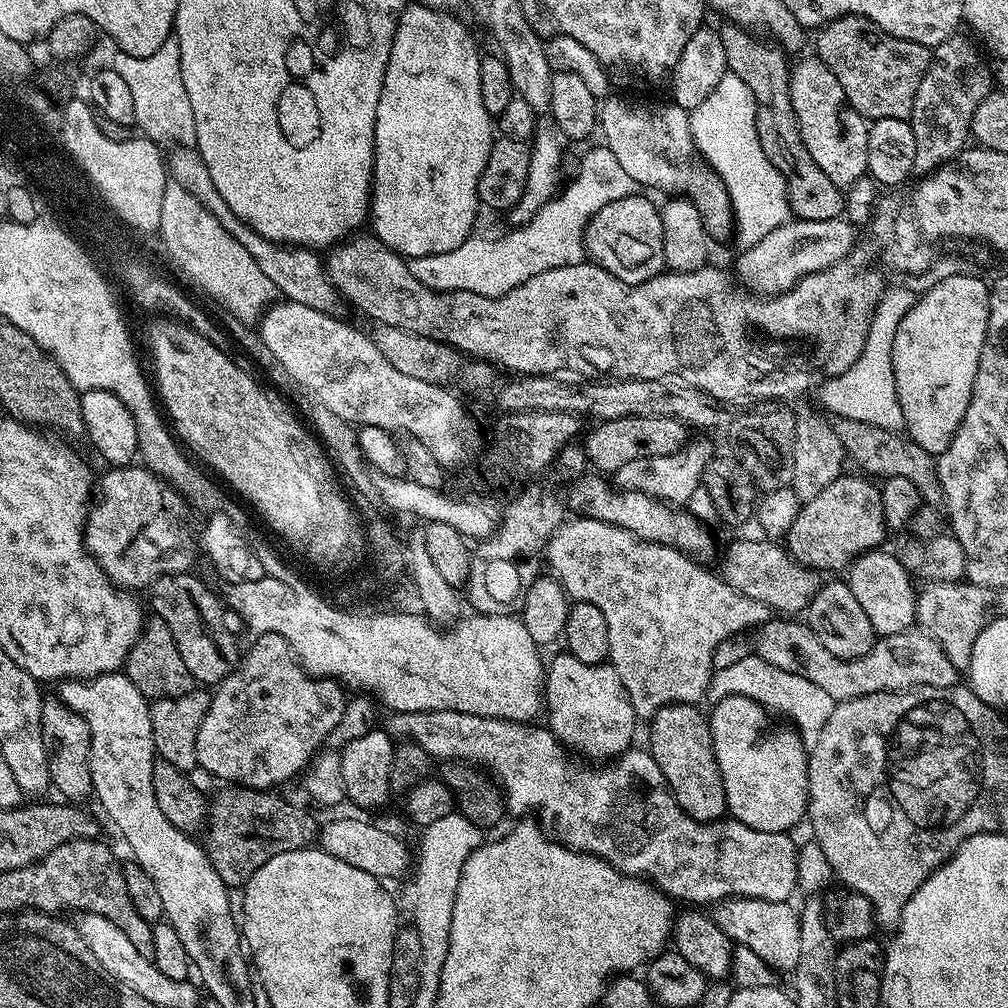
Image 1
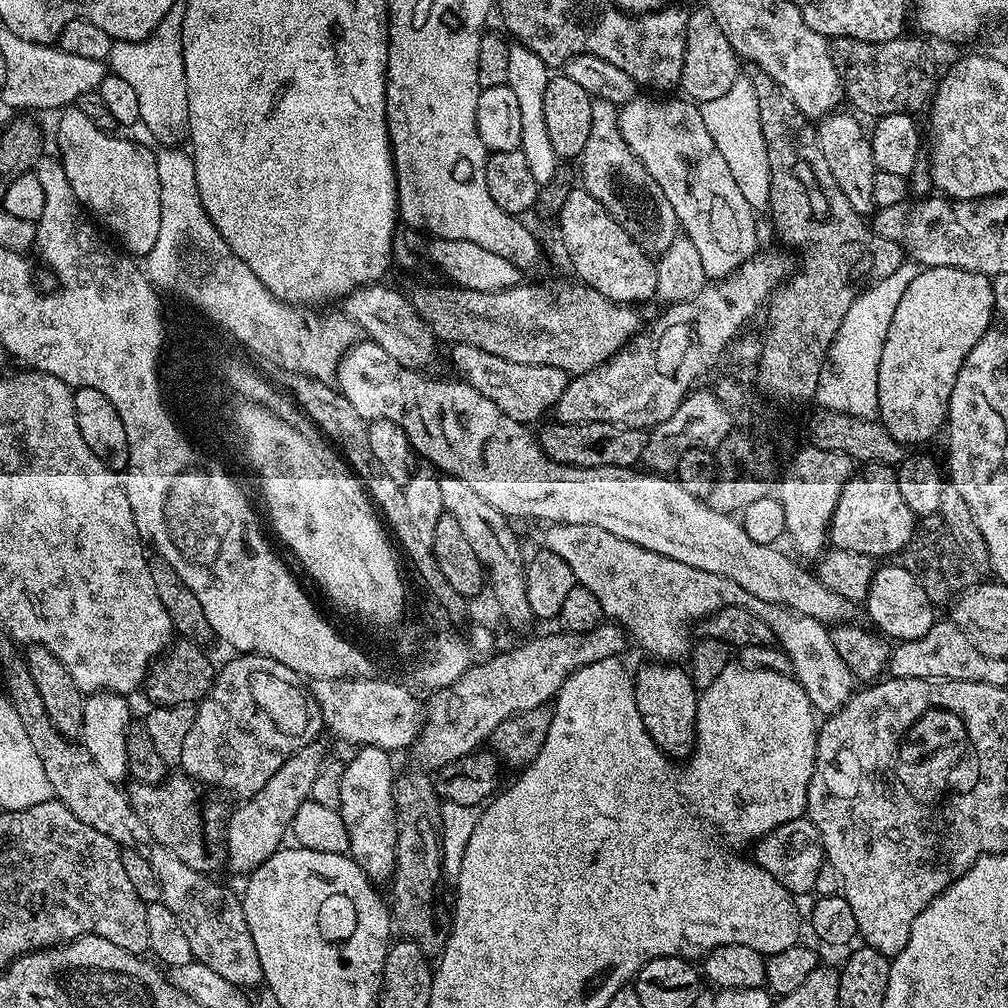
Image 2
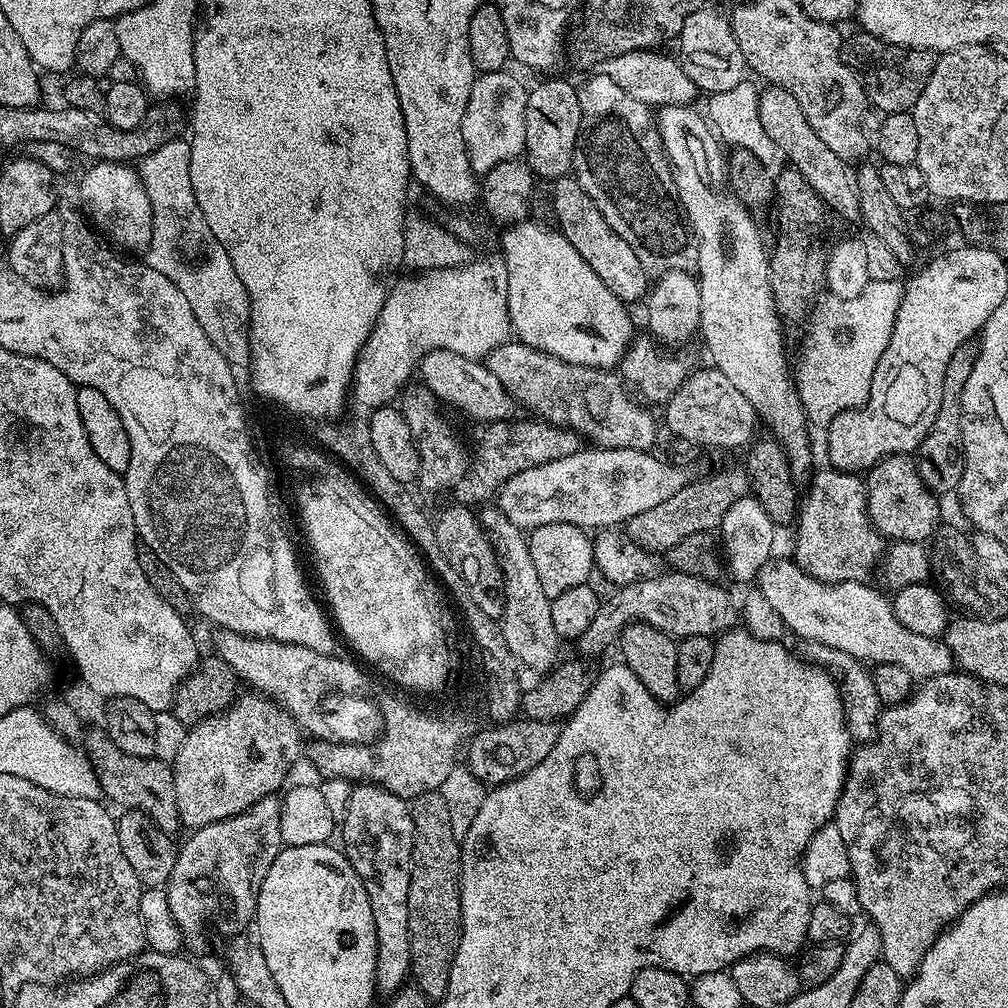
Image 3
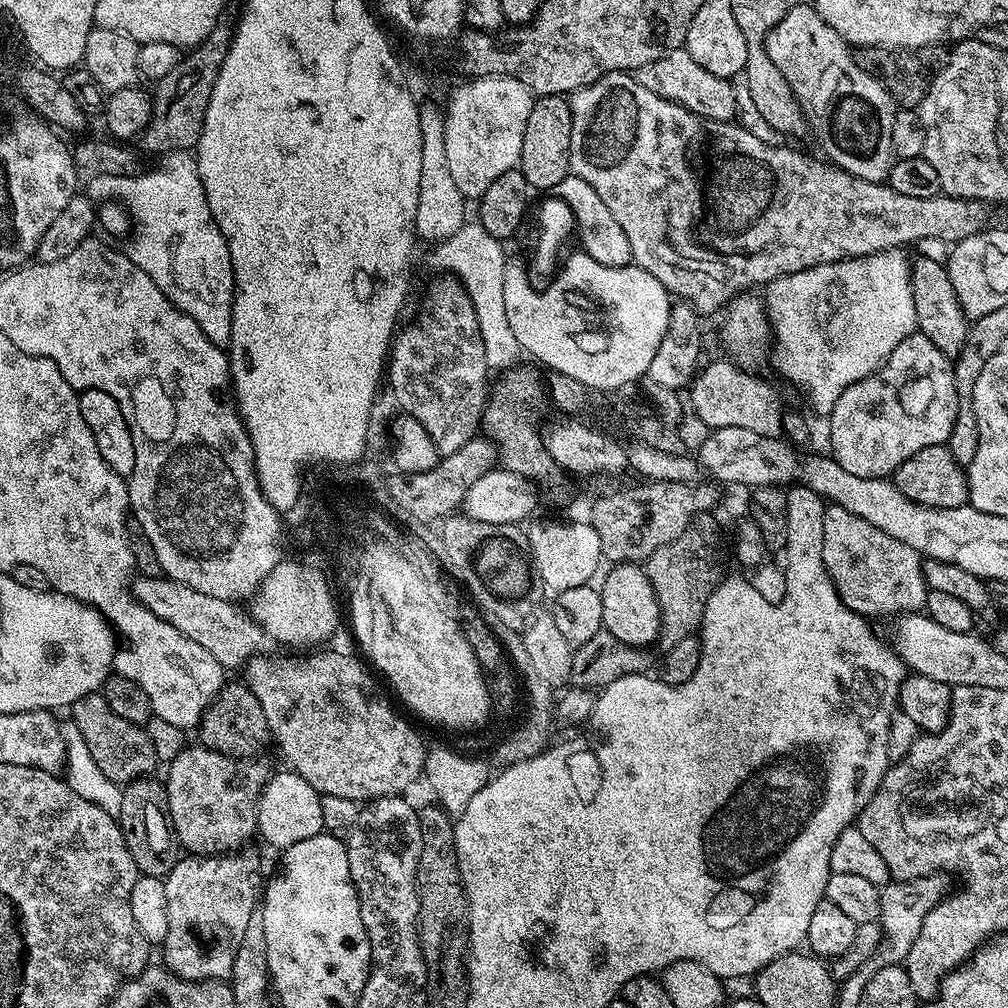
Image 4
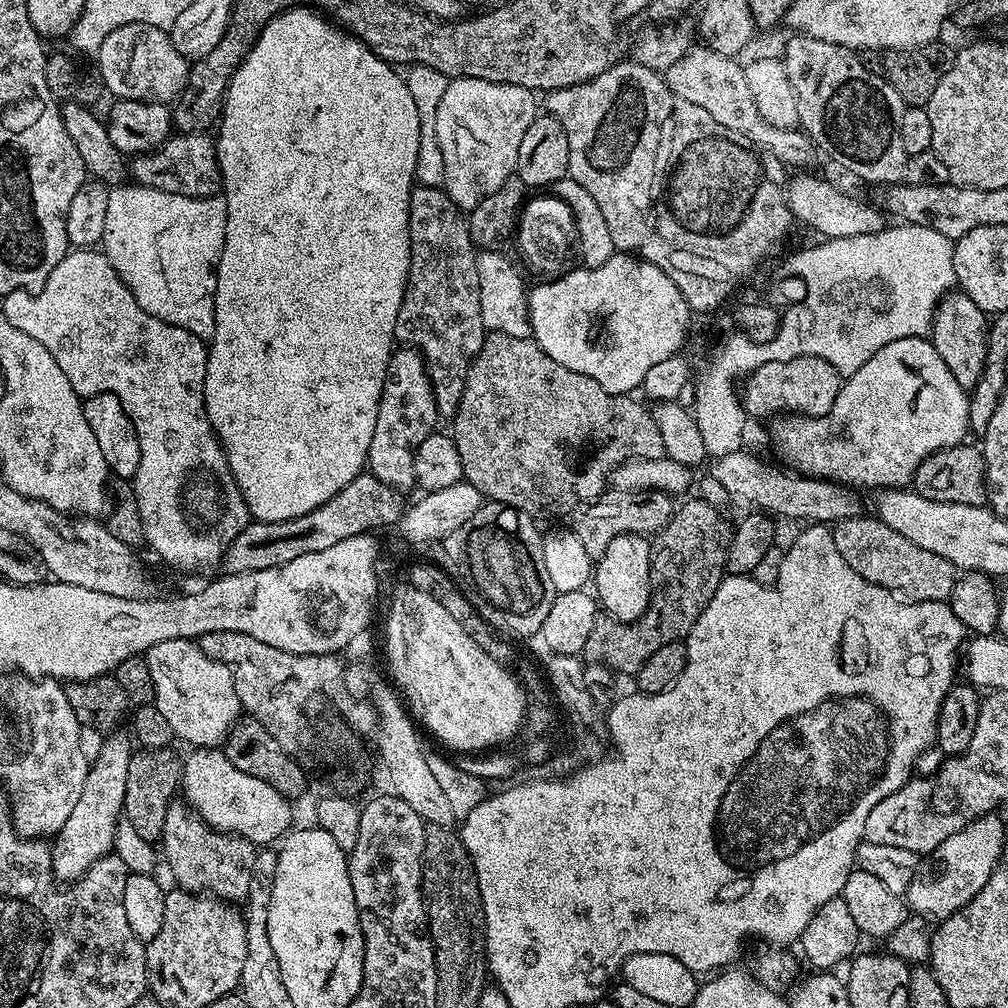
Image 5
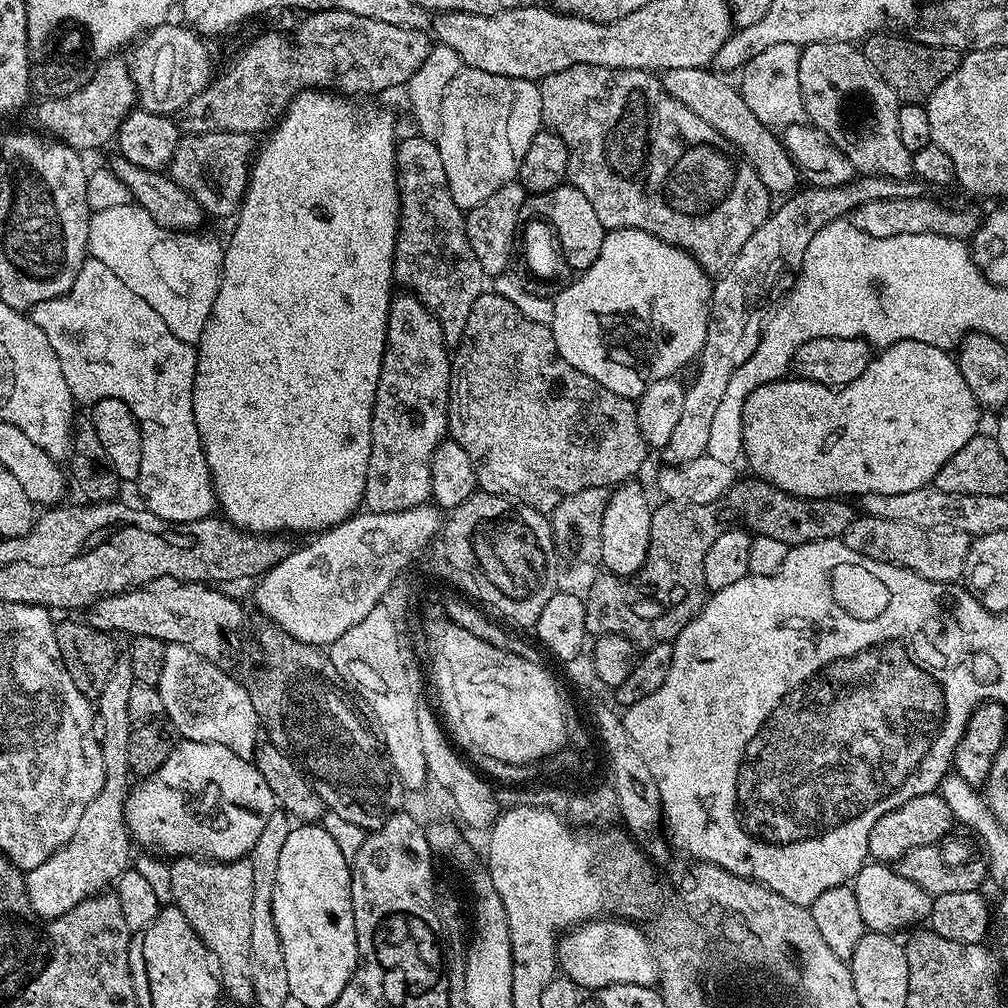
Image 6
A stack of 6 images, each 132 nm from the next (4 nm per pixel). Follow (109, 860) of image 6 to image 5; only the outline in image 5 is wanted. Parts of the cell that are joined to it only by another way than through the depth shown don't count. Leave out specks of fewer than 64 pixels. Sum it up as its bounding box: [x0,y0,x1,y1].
[52,730,133,882]

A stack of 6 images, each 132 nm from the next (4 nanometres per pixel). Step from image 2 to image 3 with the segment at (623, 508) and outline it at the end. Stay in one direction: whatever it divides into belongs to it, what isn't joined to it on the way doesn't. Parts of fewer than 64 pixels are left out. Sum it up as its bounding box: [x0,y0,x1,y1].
[758,558,954,682]

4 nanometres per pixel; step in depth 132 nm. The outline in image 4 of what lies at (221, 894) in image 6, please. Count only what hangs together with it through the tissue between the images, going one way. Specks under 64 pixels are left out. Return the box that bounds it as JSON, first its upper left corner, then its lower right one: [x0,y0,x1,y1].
[167,746,270,856]

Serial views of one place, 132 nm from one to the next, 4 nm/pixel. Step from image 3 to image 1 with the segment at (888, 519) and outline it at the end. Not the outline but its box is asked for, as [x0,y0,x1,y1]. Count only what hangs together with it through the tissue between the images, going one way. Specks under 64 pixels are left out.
[786,474,886,574]

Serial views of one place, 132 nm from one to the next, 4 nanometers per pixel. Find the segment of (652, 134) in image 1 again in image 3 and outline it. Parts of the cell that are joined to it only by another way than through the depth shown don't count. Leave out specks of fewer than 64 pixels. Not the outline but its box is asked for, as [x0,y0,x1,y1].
[656,105,814,482]

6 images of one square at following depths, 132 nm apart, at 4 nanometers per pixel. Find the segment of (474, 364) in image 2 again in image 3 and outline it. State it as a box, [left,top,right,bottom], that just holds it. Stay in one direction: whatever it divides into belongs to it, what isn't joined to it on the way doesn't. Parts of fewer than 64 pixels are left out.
[484,340,656,451]

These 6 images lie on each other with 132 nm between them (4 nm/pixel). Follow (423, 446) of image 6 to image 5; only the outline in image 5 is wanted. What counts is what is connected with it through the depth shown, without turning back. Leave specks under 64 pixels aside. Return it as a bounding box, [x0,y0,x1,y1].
[367,346,438,490]

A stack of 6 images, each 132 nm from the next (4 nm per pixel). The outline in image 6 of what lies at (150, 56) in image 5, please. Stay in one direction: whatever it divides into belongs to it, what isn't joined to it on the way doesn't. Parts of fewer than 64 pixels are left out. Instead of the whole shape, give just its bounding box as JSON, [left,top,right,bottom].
[126,22,214,113]

